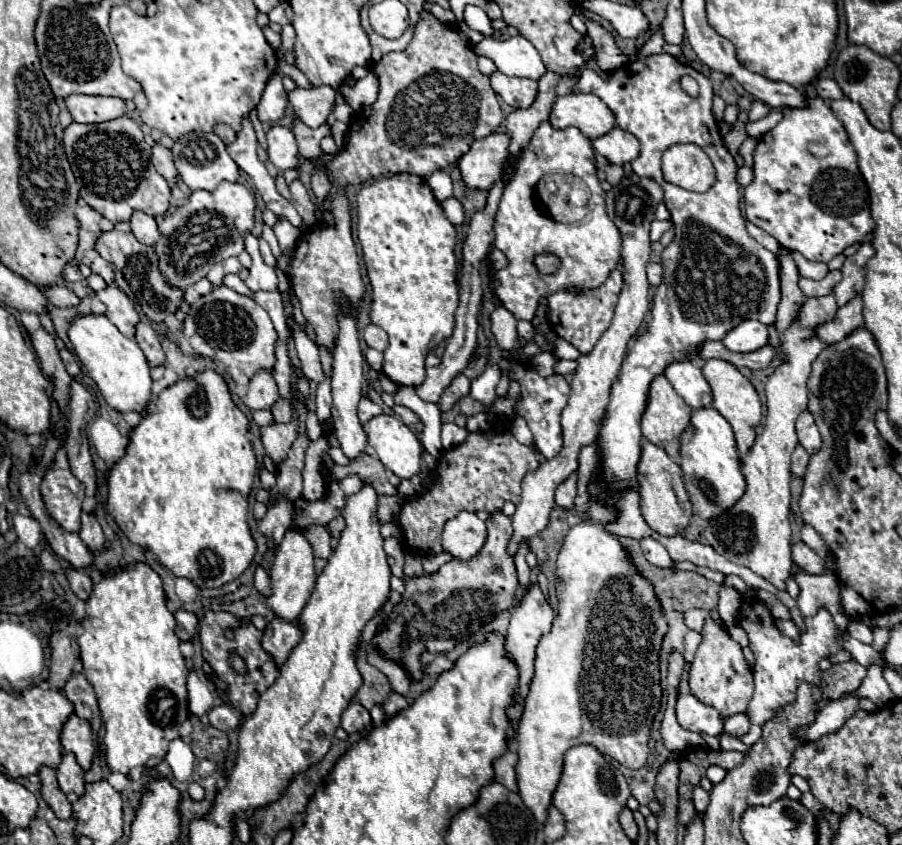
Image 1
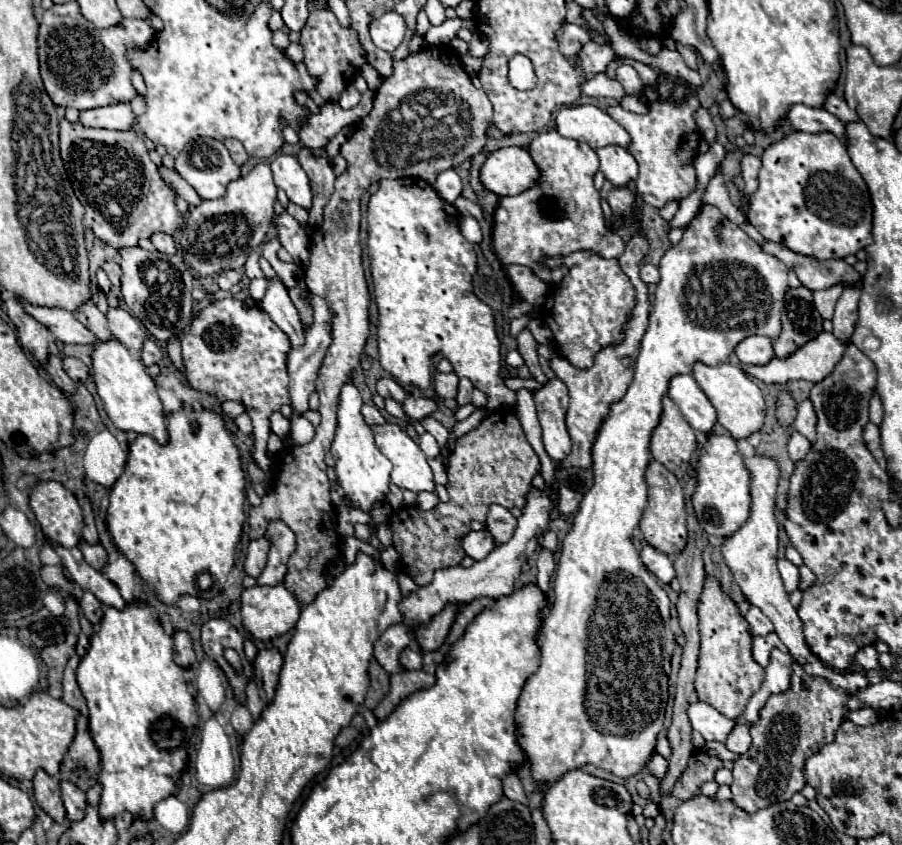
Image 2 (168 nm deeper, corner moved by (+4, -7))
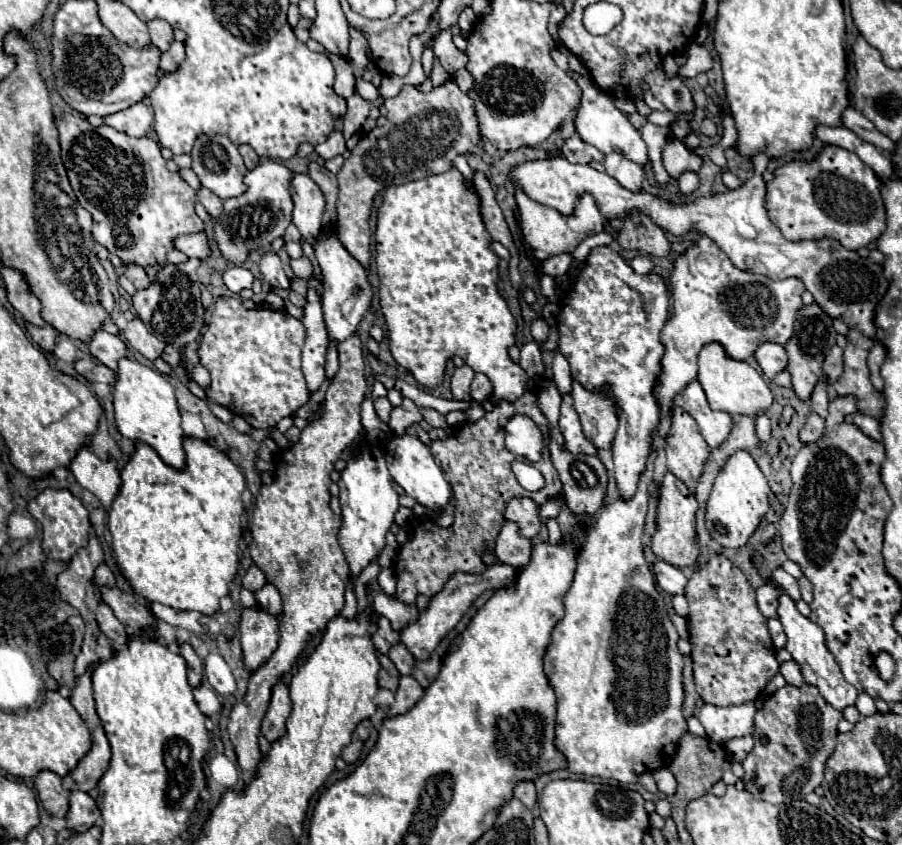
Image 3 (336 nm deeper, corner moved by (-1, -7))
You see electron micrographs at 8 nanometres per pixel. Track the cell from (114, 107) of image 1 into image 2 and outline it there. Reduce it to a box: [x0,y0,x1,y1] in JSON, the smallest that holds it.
[80,104,134,130]

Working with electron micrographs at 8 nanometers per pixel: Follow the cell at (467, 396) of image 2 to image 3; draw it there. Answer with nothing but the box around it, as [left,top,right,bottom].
[471,374,493,402]

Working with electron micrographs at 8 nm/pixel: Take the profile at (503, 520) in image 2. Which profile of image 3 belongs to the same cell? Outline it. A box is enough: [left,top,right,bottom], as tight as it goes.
[505,496,541,538]

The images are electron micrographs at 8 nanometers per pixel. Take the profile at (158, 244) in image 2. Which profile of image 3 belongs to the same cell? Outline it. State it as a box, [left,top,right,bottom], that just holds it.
[175,232,211,258]

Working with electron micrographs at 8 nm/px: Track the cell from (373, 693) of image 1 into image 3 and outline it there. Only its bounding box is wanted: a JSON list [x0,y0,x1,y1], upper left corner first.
[377,652,401,692]

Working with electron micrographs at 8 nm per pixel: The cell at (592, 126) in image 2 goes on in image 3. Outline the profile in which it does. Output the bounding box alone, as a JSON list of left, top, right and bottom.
[552,49,649,166]

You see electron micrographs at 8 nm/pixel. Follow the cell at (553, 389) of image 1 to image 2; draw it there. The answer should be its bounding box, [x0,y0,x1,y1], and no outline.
[532,380,570,462]

